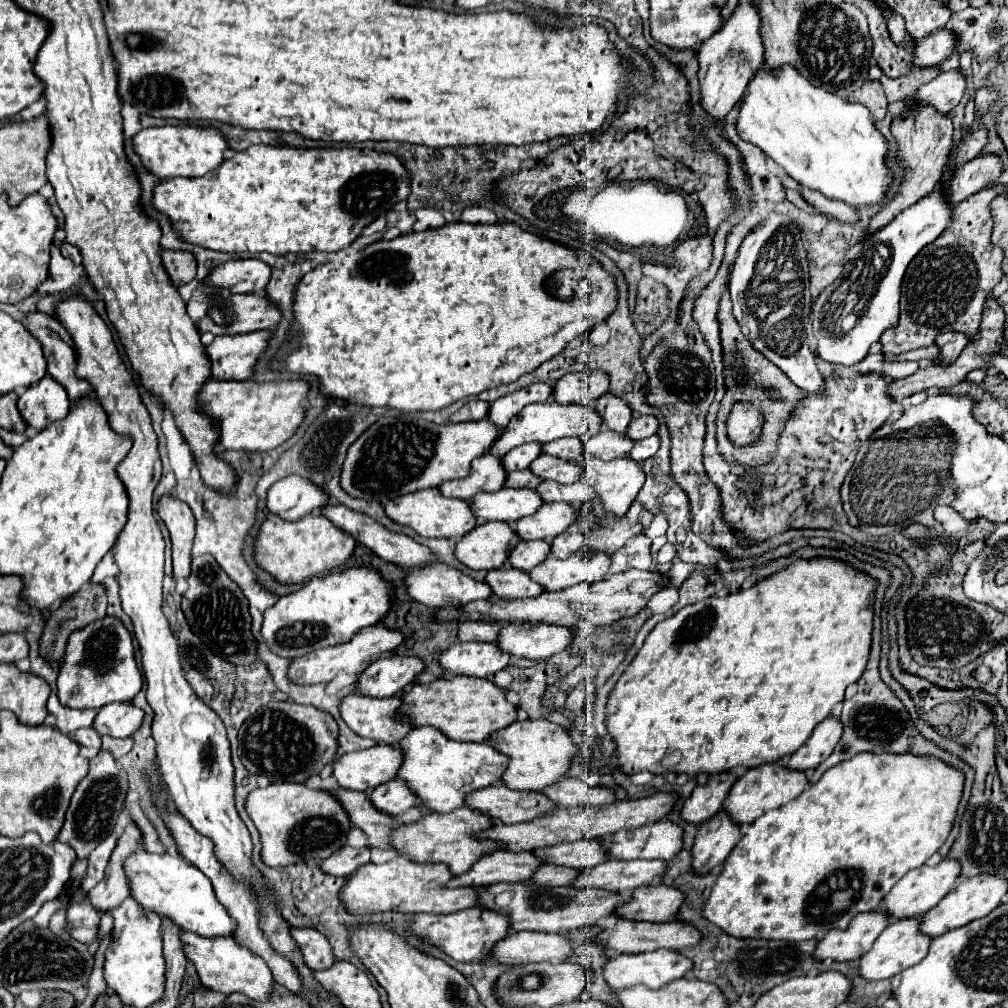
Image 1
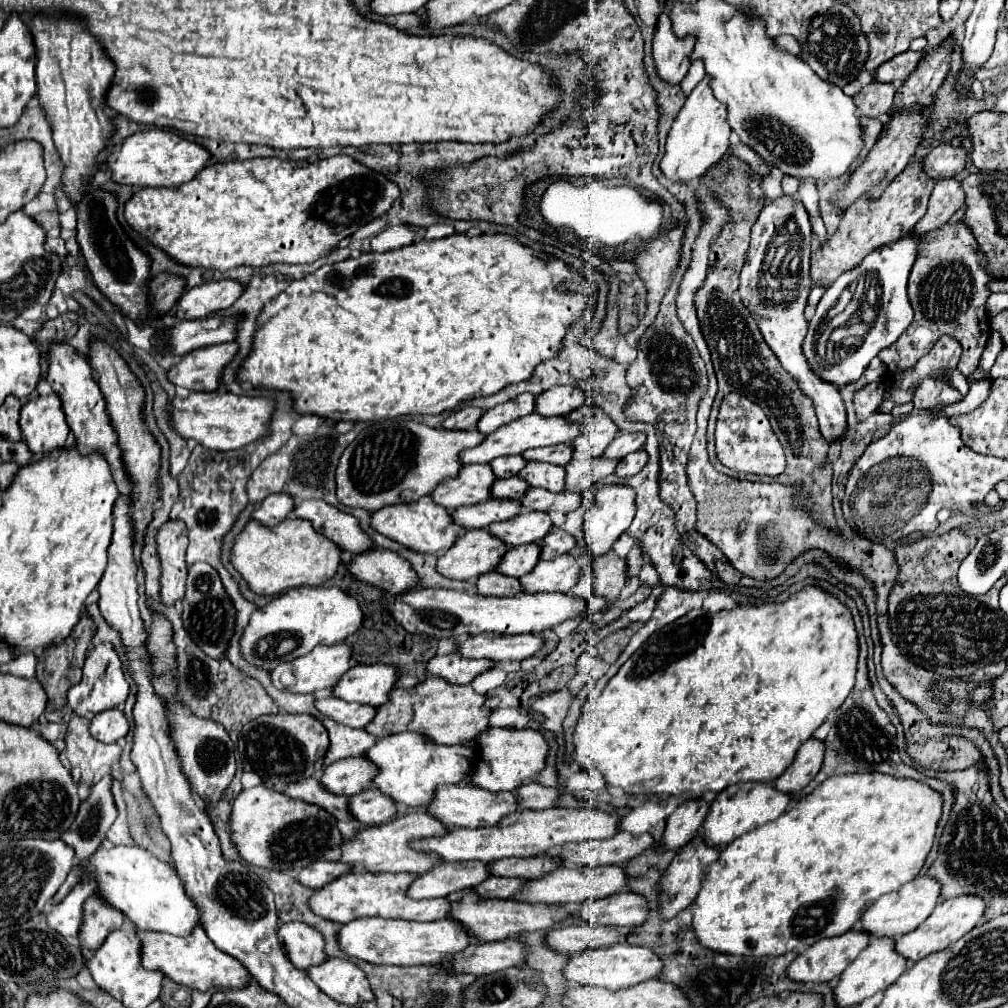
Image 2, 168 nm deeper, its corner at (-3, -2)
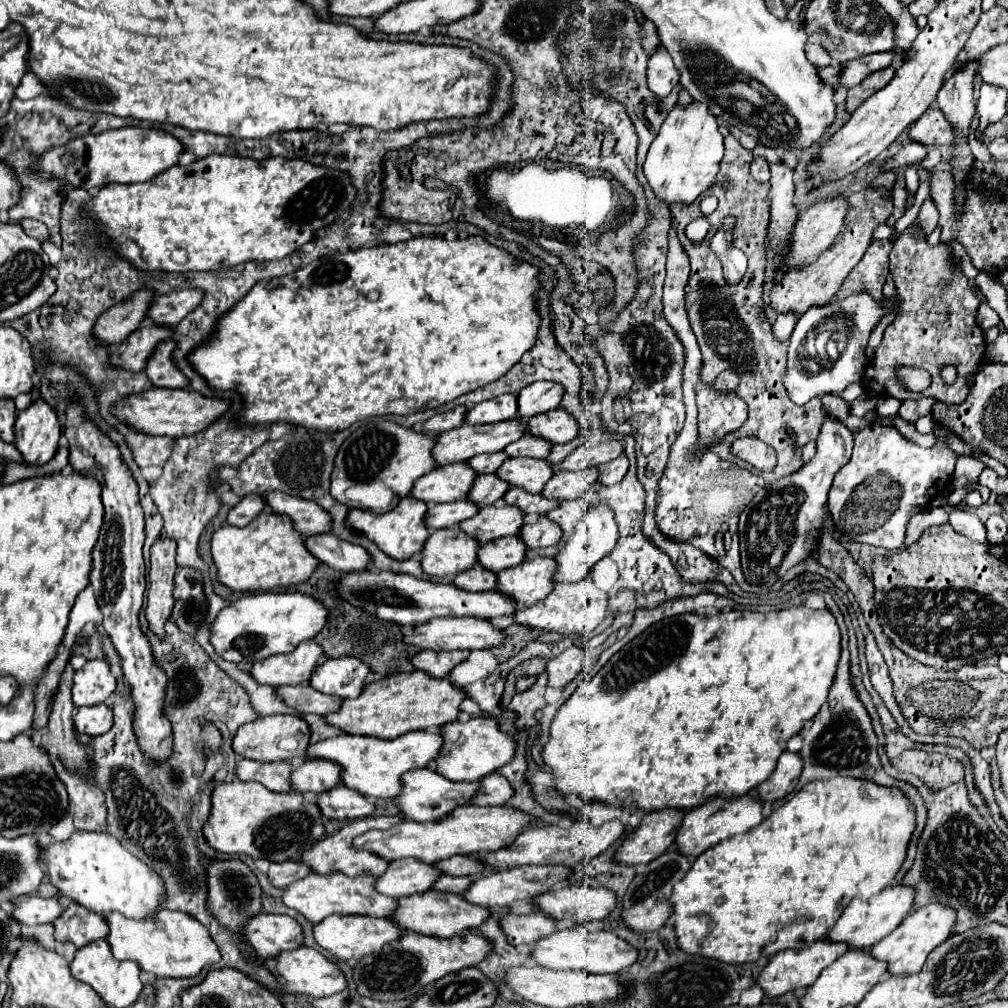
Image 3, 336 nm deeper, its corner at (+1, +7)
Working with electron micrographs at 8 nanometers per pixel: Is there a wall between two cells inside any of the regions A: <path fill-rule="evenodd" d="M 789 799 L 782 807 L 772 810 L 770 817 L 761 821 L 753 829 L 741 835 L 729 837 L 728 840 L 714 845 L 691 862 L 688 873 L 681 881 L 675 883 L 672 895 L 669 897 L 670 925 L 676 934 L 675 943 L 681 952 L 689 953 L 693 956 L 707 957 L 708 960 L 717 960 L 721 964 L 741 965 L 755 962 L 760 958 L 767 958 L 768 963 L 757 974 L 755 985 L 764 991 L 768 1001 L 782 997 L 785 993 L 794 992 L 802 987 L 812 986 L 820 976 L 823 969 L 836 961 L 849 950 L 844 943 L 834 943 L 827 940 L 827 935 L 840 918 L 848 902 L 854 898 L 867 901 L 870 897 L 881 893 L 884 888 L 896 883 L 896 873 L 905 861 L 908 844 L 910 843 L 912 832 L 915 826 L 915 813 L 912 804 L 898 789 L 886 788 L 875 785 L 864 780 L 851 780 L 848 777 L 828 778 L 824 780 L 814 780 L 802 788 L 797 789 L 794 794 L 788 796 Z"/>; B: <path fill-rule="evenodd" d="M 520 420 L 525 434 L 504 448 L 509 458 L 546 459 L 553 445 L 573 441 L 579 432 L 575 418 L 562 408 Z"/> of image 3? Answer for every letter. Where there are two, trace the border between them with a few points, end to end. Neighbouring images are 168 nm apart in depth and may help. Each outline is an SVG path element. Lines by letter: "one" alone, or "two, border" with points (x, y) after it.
A: two, border (826, 938), (816, 940), (799, 948), (783, 948), (768, 959)
B: two, border (525, 434), (539, 436), (553, 444)

